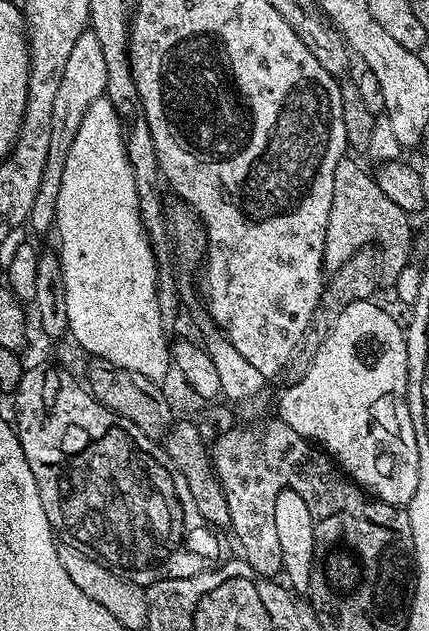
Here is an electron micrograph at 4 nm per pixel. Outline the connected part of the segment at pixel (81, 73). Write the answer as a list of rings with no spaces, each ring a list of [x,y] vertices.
[[[87,28],[83,31],[72,51],[68,54],[65,68],[61,74],[60,86],[57,87],[53,103],[53,118],[56,127],[49,135],[48,155],[45,158],[44,171],[40,178],[40,190],[32,204],[29,228],[42,234],[55,227],[56,201],[59,198],[60,186],[63,184],[64,165],[71,149],[72,141],[79,129],[83,115],[94,100],[101,99],[106,91],[108,70],[105,69],[105,57],[101,45],[93,30]]]

